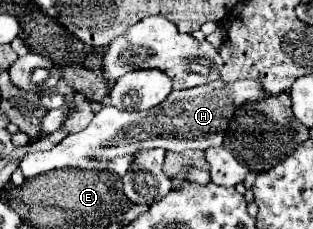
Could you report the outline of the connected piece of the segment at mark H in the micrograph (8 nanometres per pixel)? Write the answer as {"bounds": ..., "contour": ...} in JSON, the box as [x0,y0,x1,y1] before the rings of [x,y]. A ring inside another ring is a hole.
{"bounds":[20,78,268,178],"contour":[[[218,78],[204,86],[196,86],[188,90],[172,90],[172,94],[160,106],[156,106],[156,110],[126,112],[126,110],[116,110],[114,106],[106,104],[96,112],[88,128],[66,136],[60,144],[56,144],[48,152],[28,154],[22,160],[20,170],[26,178],[34,178],[38,174],[58,170],[58,168],[106,170],[112,158],[132,154],[134,150],[164,148],[170,152],[184,152],[188,148],[206,150],[210,146],[222,146],[232,114],[240,106],[248,102],[264,102],[264,98],[268,98],[266,90],[262,90],[260,82],[252,78],[236,80],[230,84]]]}

